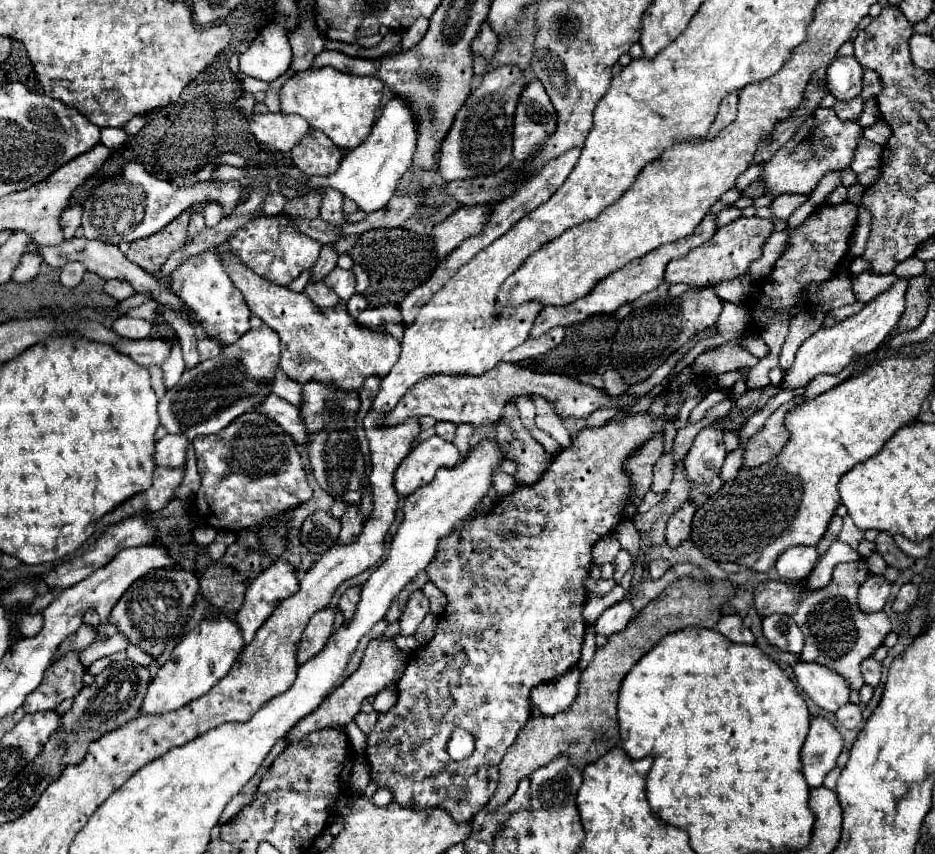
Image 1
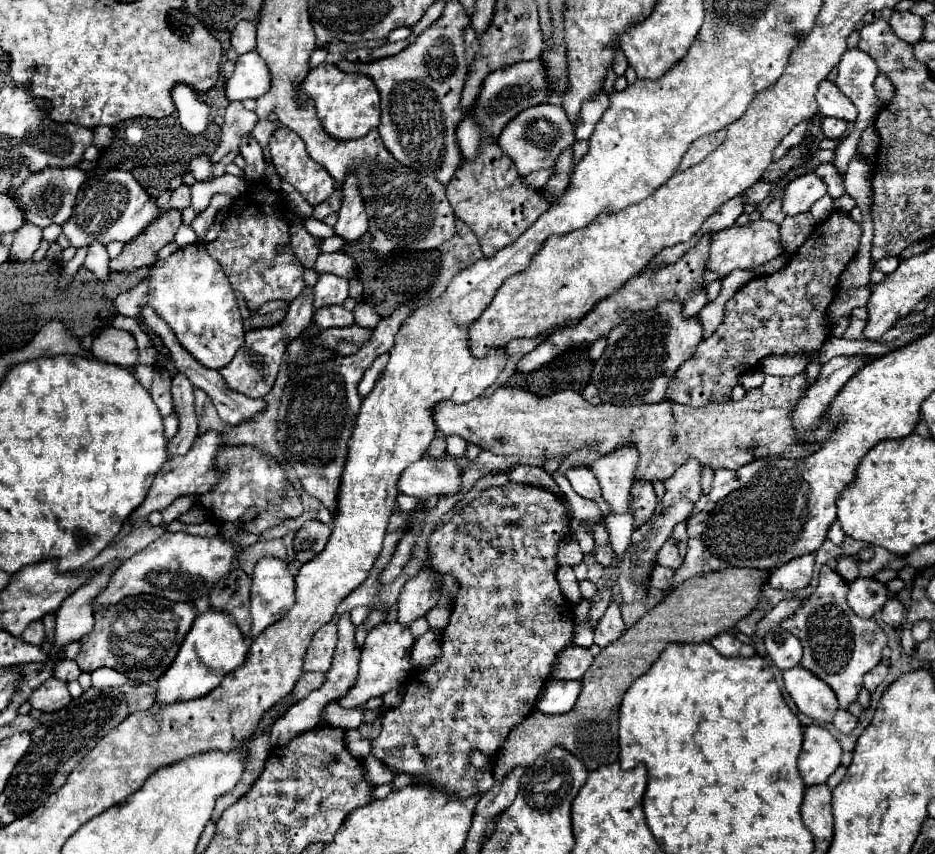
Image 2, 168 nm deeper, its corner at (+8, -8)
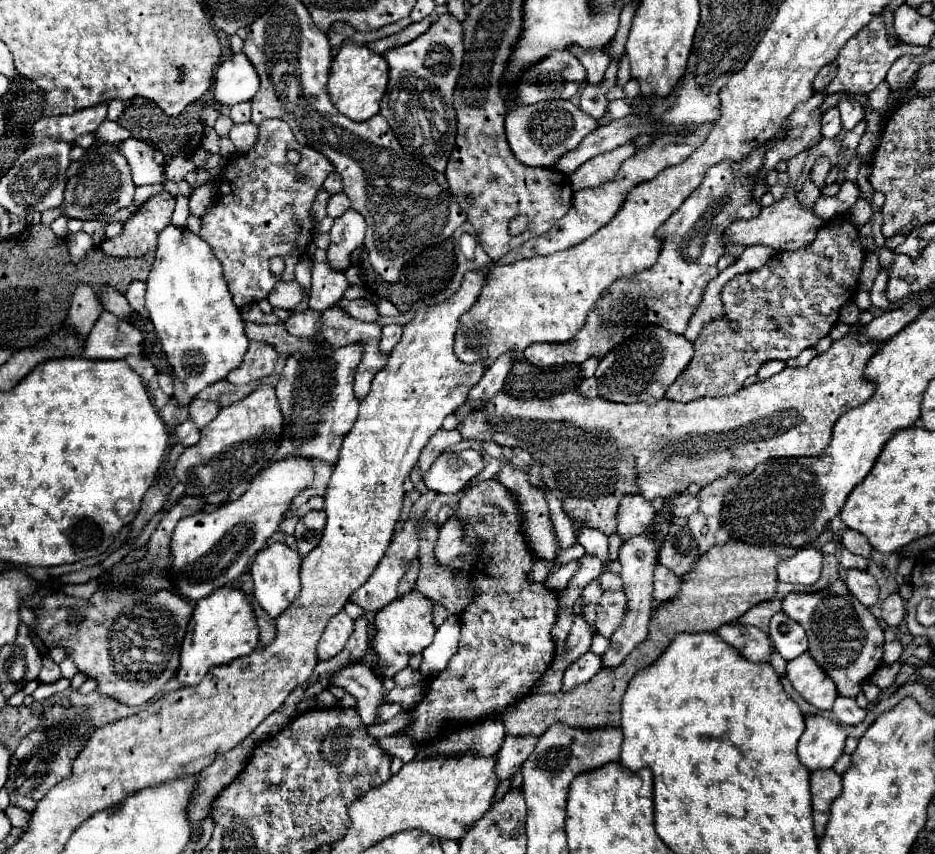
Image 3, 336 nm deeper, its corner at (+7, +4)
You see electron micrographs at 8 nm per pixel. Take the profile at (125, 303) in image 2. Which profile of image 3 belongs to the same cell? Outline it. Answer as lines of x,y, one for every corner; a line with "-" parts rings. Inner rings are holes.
134,280
134,282
130,282
130,286
128,286
128,290
126,290
126,298
128,298
128,302
130,302
130,306
132,306
132,310
136,310
136,312
140,312
142,316
148,316
148,310
146,310
146,283
140,282
140,280

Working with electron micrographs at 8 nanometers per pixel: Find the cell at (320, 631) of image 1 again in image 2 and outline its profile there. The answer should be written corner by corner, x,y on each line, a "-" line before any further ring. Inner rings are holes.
331,620
319,628
311,640
311,646
305,654
305,672
327,672
331,668
333,652
337,646
337,624

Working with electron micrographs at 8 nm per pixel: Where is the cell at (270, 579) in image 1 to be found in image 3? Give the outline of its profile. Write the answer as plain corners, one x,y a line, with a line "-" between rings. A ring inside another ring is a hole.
278,542
266,546
264,550
260,550
256,554
256,558
250,566
250,574
254,580
254,598
260,602
260,606
266,610
266,614
270,618
280,616
298,596
298,592
300,592
300,578
298,578
300,562
302,562
302,556
296,550
288,548
286,544
278,544

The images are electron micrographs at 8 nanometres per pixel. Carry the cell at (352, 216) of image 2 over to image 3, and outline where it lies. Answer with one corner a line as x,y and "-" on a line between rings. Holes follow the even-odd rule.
346,210
342,216
334,220
330,230
332,242
328,248
328,262
336,270
346,270
350,266
350,254
362,246
366,232
366,222
360,212

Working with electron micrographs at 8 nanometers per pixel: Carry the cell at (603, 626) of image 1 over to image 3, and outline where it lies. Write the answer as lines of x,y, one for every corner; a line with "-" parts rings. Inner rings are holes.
606,590
602,594
602,598
598,602
598,610
596,610
596,630
598,630
598,634
602,634
604,638
610,638
614,634
614,630
622,624
624,610
626,610
624,592

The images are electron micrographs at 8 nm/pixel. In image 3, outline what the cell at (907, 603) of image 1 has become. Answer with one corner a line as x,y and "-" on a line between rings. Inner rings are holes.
898,592
890,594
884,602
882,602
882,620
888,626
898,626
904,620
904,600

